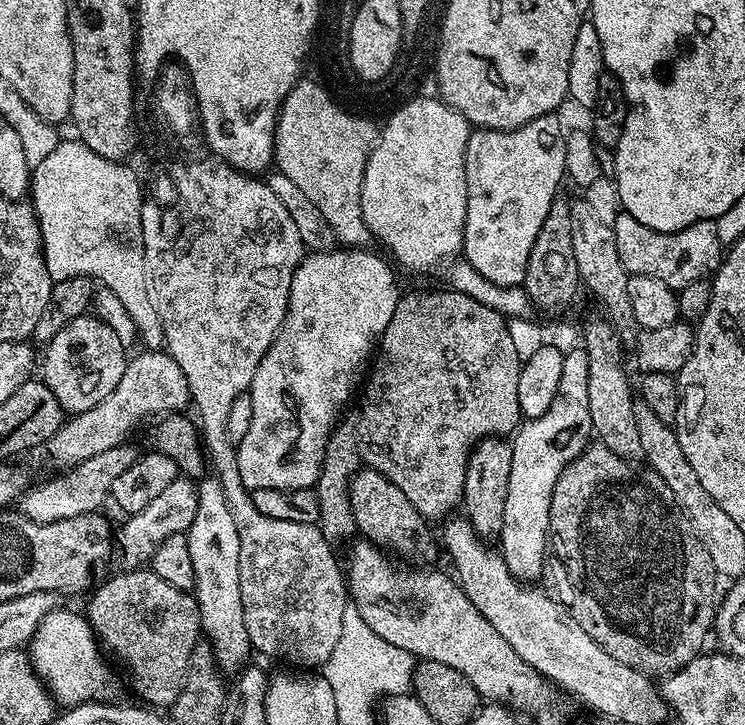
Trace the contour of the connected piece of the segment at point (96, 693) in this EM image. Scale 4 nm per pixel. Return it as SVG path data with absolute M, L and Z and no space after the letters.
M55 610L38 626L36 633L30 641L30 659L32 668L40 675L47 689L52 694L53 701L60 706L71 706L73 704L90 704L93 702L108 702L113 699L116 692L116 684L112 681L112 672L108 669L106 661L100 657L102 653L98 637L92 631L87 619L76 612L62 612Z

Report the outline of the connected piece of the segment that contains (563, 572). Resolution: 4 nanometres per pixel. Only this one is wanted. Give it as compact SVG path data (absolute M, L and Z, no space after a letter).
M592 442L582 454L578 454L578 458L574 458L574 462L570 462L570 466L566 466L566 470L562 470L550 498L548 555L544 558L542 584L548 595L567 610L570 618L574 618L574 622L578 622L578 626L582 626L582 630L586 630L586 634L590 634L590 638L594 638L594 642L598 642L598 646L610 654L610 658L618 658L622 666L630 666L649 678L671 676L685 668L695 656L705 651L704 639L713 631L718 607L716 580L718 573L710 562L710 554L706 554L706 546L696 537L683 510L677 506L674 494L670 494L670 486L666 486L666 482L662 482L662 478L658 478L658 474L651 468L614 454L614 450L605 444Z

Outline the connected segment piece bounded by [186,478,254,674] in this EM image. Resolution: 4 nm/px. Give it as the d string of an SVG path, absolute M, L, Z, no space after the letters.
M201 479L196 494L197 513L186 535L190 546L190 563L194 566L194 595L200 607L200 626L207 643L212 645L212 653L221 673L239 674L249 663L248 655L253 655L254 649L246 634L246 618L242 610L242 586L238 578L238 530L234 526L234 518L230 515L230 506L226 506L226 494L218 479Z

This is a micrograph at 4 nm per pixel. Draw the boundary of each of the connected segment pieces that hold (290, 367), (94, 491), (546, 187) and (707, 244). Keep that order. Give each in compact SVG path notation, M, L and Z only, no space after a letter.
M348 246L343 250L331 252L308 252L300 261L300 265L296 267L294 278L290 282L290 302L288 303L286 318L282 322L270 350L266 350L262 362L258 362L258 370L254 370L250 389L254 402L254 419L250 422L250 430L246 430L246 438L242 438L235 445L238 474L242 474L242 482L250 490L286 490L289 492L299 488L312 488L320 476L320 467L324 461L324 447L328 445L328 437L332 435L342 413L349 407L354 393L361 387L362 381L369 371L370 361L377 351L380 335L386 330L386 326L390 326L394 306L398 306L402 295L402 288L396 285L396 276L392 273L393 265L387 259L384 261L382 257L364 251L368 250L357 250L355 247Z
M125 442L114 446L110 450L102 450L102 454L94 454L94 458L86 458L86 462L61 471L54 480L31 488L19 497L19 511L26 517L39 524L58 522L66 518L74 518L90 512L100 512L103 504L110 500L110 493L114 486L114 478L125 470L130 470L138 459L138 452L131 448L131 443Z
M493 128L473 131L466 142L468 209L464 223L463 259L470 266L474 266L474 270L478 270L482 278L498 286L515 288L523 285L530 250L533 249L534 240L551 204L558 197L560 180L564 179L564 167L561 164L520 164L520 144L516 144L516 136Z
M621 210L611 226L622 266L631 275L646 274L646 278L658 278L658 282L666 282L666 286L679 290L690 286L690 282L711 277L720 267L722 245L715 220L699 220L677 232L659 232L642 226L638 218Z

